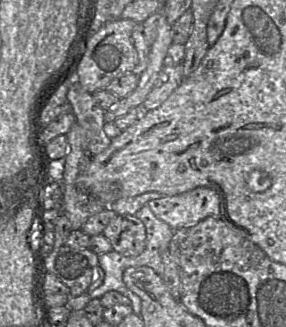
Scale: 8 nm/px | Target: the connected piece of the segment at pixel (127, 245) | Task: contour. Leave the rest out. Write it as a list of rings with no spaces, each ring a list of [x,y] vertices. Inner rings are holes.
[[[117,215],[102,233],[113,250],[128,257],[141,254],[146,247],[146,228],[135,215]]]

